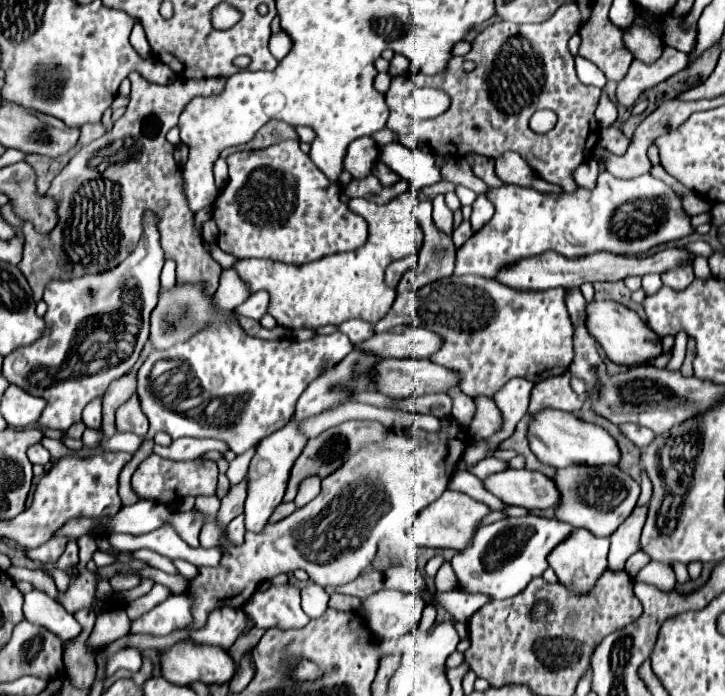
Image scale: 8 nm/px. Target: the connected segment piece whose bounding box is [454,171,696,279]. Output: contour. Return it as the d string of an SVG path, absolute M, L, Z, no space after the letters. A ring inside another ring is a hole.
M604 171L598 175L594 189L578 187L574 193L564 193L564 191L562 193L542 193L532 187L520 189L518 185L502 185L500 189L490 189L488 199L494 203L496 213L482 229L492 239L506 241L506 249L458 249L456 269L454 269L456 275L472 273L472 275L490 279L490 277L496 277L496 273L500 269L504 269L512 263L518 263L520 259L526 259L526 257L538 257L546 251L554 251L568 259L584 257L584 255L598 253L598 251L608 251L608 253L616 253L616 255L636 255L636 253L646 253L654 245L668 243L668 241L674 241L680 237L688 237L696 231L690 223L690 215L682 207L678 193L672 187L668 187L664 181L654 179L650 173L640 175L636 179L616 179ZM566 233L570 233L578 243L586 243L586 247L576 247L574 245L576 241L568 243L572 237Z

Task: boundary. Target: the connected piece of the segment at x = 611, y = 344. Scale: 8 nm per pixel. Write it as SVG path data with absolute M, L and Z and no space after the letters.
M590 301L586 305L586 329L600 343L606 357L618 365L640 365L662 353L660 339L652 335L652 329L632 309L616 301Z

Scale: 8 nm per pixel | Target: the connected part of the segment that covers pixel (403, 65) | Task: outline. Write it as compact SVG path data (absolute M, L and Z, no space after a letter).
M394 55L394 59L390 61L390 67L388 67L388 75L404 75L406 71L408 71L408 67L410 67L410 63L408 63L408 59L404 59L402 55Z

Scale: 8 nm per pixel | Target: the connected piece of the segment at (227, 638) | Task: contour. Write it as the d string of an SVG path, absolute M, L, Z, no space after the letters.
M222 607L214 609L208 617L208 623L200 631L184 631L184 633L174 633L172 639L178 635L180 639L186 635L192 641L204 643L204 645L216 645L220 649L230 649L232 643L238 639L238 635L246 627L246 615L242 609L232 609L232 607Z

